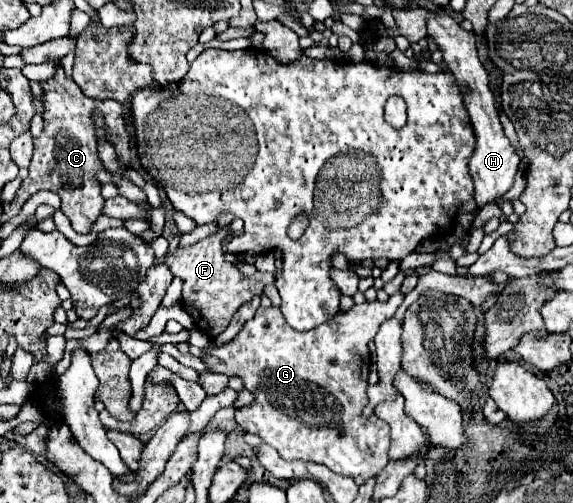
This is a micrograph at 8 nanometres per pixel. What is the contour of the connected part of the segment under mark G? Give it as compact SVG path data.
M397 292L397 294L393 294L387 302L375 300L375 302L353 304L347 312L339 312L339 314L333 316L329 322L325 322L325 324L321 324L321 326L317 326L317 328L302 332L293 330L293 328L285 322L285 318L283 318L283 314L281 314L279 308L275 308L275 306L259 308L259 310L255 312L255 318L249 320L249 322L245 322L245 326L241 328L241 332L239 332L231 342L227 342L227 344L215 344L215 342L211 340L209 346L203 348L201 362L203 362L203 364L207 366L207 370L213 372L213 374L225 374L225 376L229 376L229 378L231 378L231 376L239 376L239 378L243 380L243 386L253 394L255 400L253 400L249 406L237 408L237 412L235 412L235 422L237 422L245 432L257 434L265 444L273 446L283 460L311 460L311 462L317 462L317 464L327 466L327 468L333 470L335 474L351 476L357 484L363 484L365 480L369 480L371 476L375 476L377 472L381 472L381 470L387 466L387 462L389 462L389 458L387 458L387 450L389 450L389 424L387 424L387 422L381 422L375 414L369 416L369 418L361 418L361 410L363 410L365 404L367 404L367 394L365 394L365 390L367 390L367 376L369 376L369 364L371 364L371 356L369 356L367 344L369 344L369 340L375 338L377 326L379 326L385 318L391 318L391 316L395 314L395 310L401 306L403 298L405 298L405 296L403 296L401 292Z

